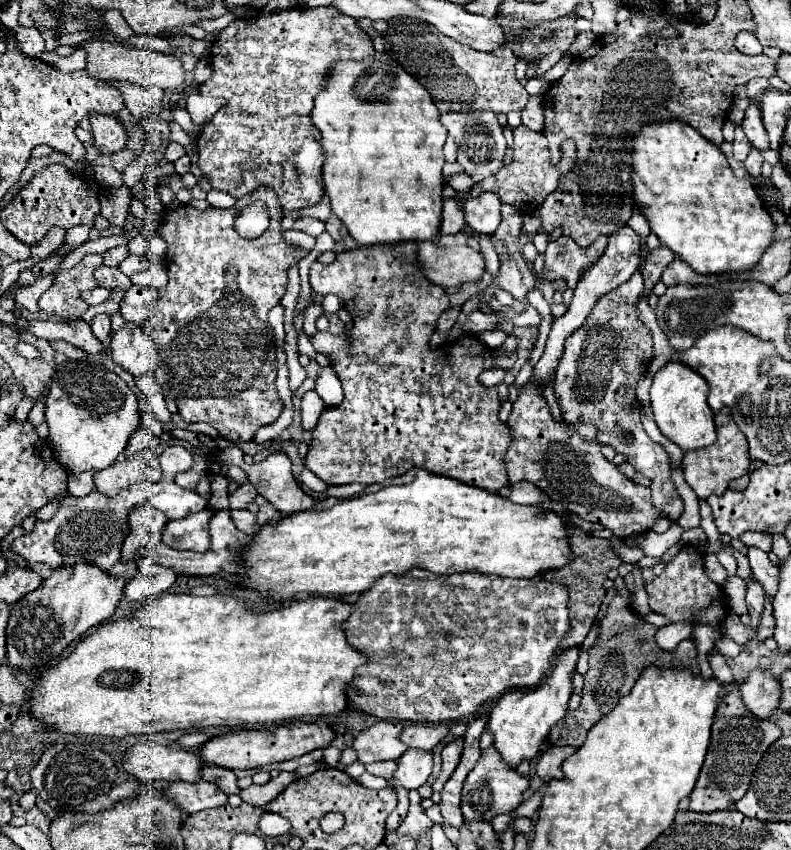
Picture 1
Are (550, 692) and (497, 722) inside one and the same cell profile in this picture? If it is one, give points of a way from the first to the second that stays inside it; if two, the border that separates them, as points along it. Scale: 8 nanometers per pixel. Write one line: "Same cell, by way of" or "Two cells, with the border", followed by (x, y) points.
Same cell, by way of (498, 719)

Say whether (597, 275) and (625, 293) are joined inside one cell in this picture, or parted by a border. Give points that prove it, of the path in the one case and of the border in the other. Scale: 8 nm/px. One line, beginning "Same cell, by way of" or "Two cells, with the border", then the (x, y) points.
Two cells, with the border (588, 316), (600, 296), (606, 295), (620, 284), (627, 282), (632, 277), (632, 274), (639, 270)

